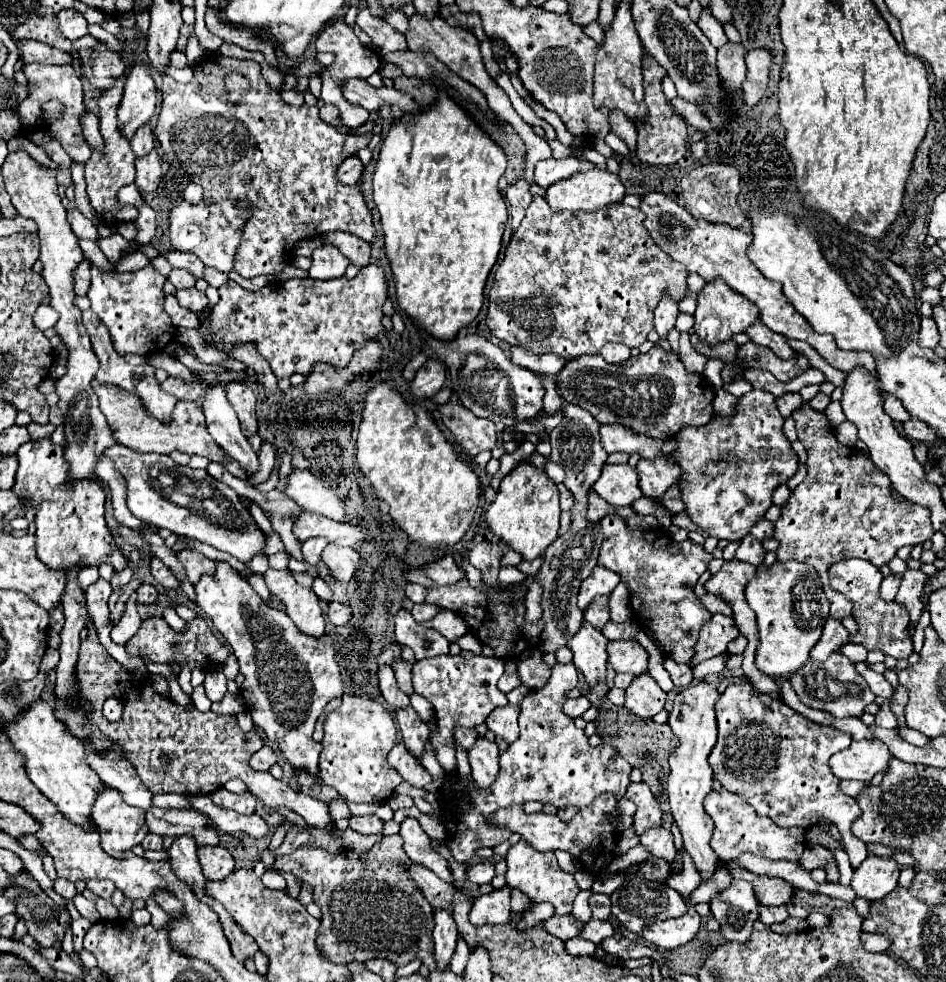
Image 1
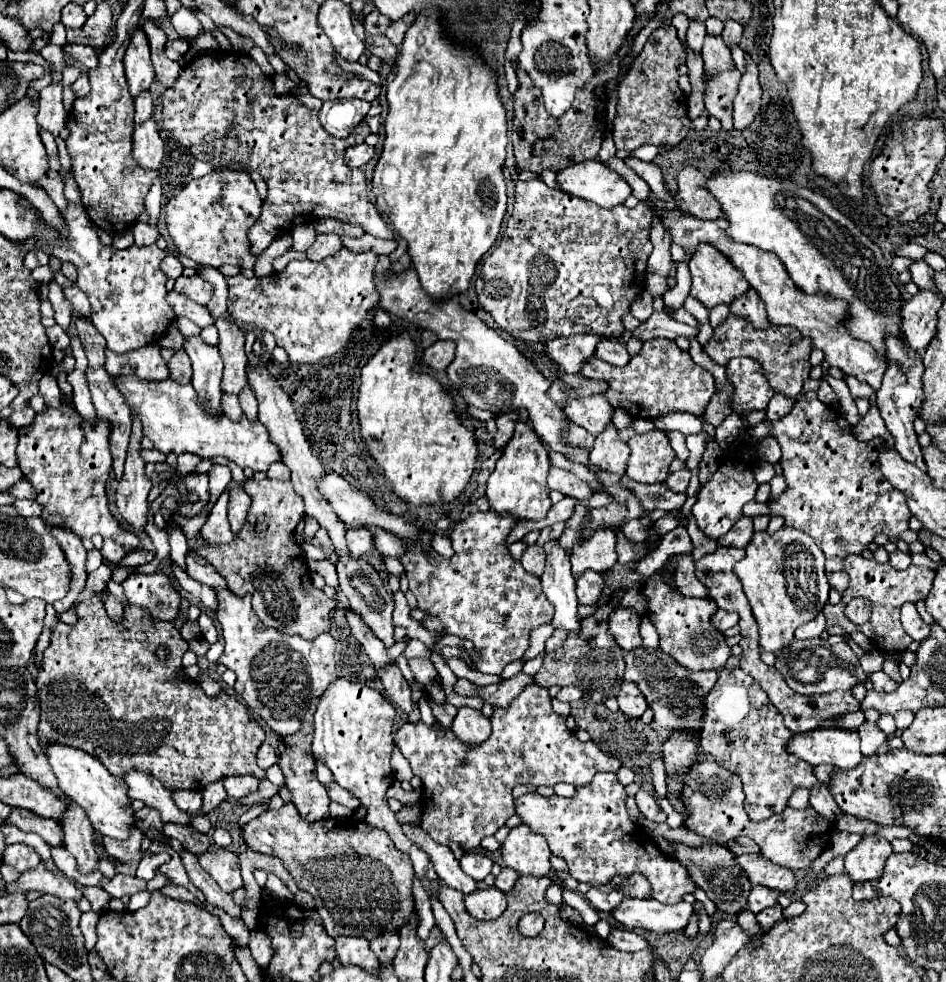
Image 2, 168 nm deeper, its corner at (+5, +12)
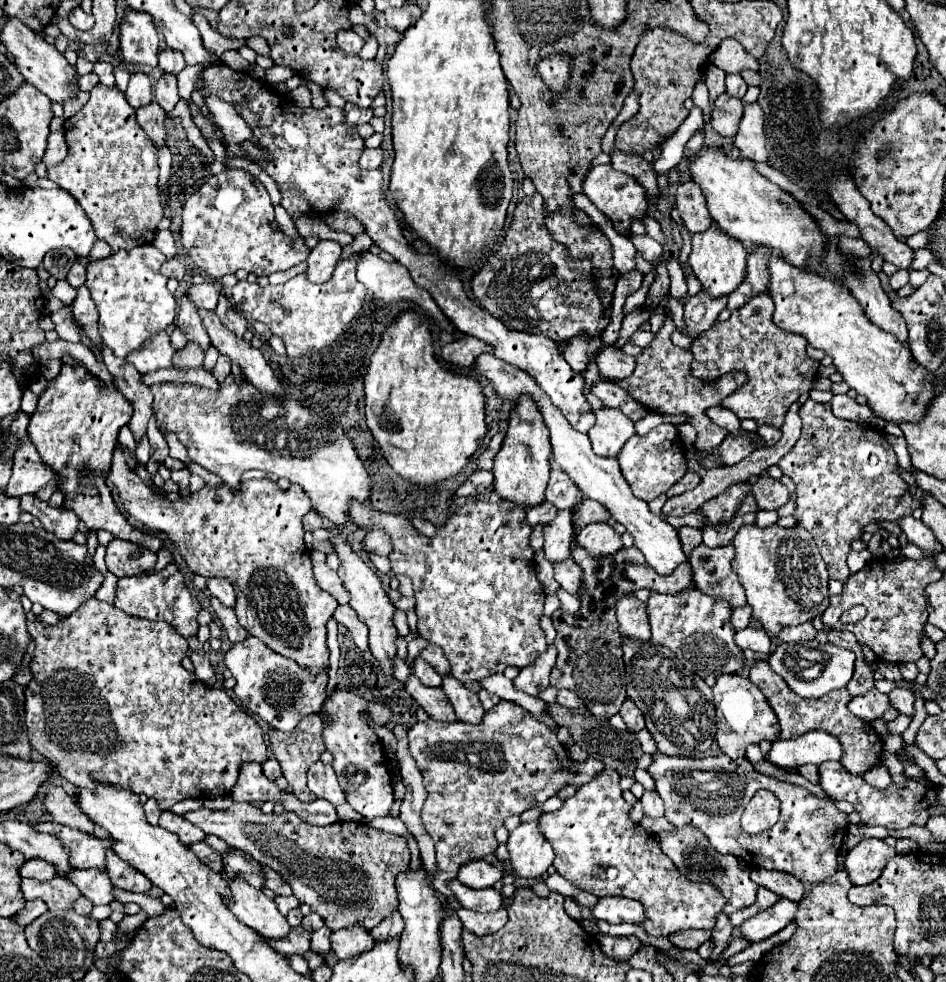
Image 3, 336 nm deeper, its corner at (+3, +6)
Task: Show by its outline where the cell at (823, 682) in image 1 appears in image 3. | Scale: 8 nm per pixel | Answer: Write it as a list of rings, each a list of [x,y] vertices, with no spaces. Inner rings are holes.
[[[818,640],[810,642],[782,642],[768,658],[770,668],[786,680],[792,692],[802,698],[820,698],[832,690],[846,688],[854,674],[854,652],[838,648],[834,644],[820,644]]]

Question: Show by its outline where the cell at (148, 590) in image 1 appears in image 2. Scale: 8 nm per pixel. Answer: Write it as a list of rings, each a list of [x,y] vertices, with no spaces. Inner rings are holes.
[[[156,570],[156,572],[152,572],[152,574],[132,574],[132,576],[128,576],[128,578],[122,582],[122,588],[124,588],[126,600],[128,600],[130,604],[134,604],[134,606],[146,608],[146,610],[152,614],[154,620],[168,620],[168,622],[170,622],[170,620],[176,620],[176,618],[178,618],[182,598],[180,598],[178,590],[172,586],[172,580],[170,580],[164,572]]]

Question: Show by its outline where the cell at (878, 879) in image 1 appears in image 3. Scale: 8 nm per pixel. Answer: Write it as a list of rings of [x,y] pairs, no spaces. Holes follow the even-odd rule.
[[[866,838],[846,854],[844,868],[852,884],[864,886],[878,880],[882,868],[894,856],[896,856],[896,850],[892,846],[884,844],[878,838]]]

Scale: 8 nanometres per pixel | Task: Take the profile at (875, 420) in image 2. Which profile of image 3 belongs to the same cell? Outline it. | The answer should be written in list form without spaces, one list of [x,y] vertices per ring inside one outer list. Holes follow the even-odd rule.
[[[842,394],[842,396],[832,396],[830,400],[832,412],[842,418],[842,420],[852,420],[852,422],[860,422],[860,424],[868,424],[870,418],[874,416],[874,412],[868,406],[858,404],[856,400],[852,400],[850,396]]]

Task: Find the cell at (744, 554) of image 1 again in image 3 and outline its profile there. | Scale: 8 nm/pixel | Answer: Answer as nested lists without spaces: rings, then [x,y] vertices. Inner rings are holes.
[[[746,514],[746,516],[736,516],[736,520],[732,520],[732,524],[720,524],[720,528],[704,528],[704,544],[708,548],[728,546],[742,526],[754,524],[754,518],[756,518],[756,514]]]

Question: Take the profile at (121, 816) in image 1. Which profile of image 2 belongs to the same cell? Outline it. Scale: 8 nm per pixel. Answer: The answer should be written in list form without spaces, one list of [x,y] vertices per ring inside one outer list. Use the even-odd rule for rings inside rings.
[[[136,828],[130,832],[128,840],[112,840],[112,838],[102,838],[106,854],[116,862],[116,872],[126,874],[126,876],[136,876],[136,868],[140,862],[140,842],[142,842],[142,832]]]

